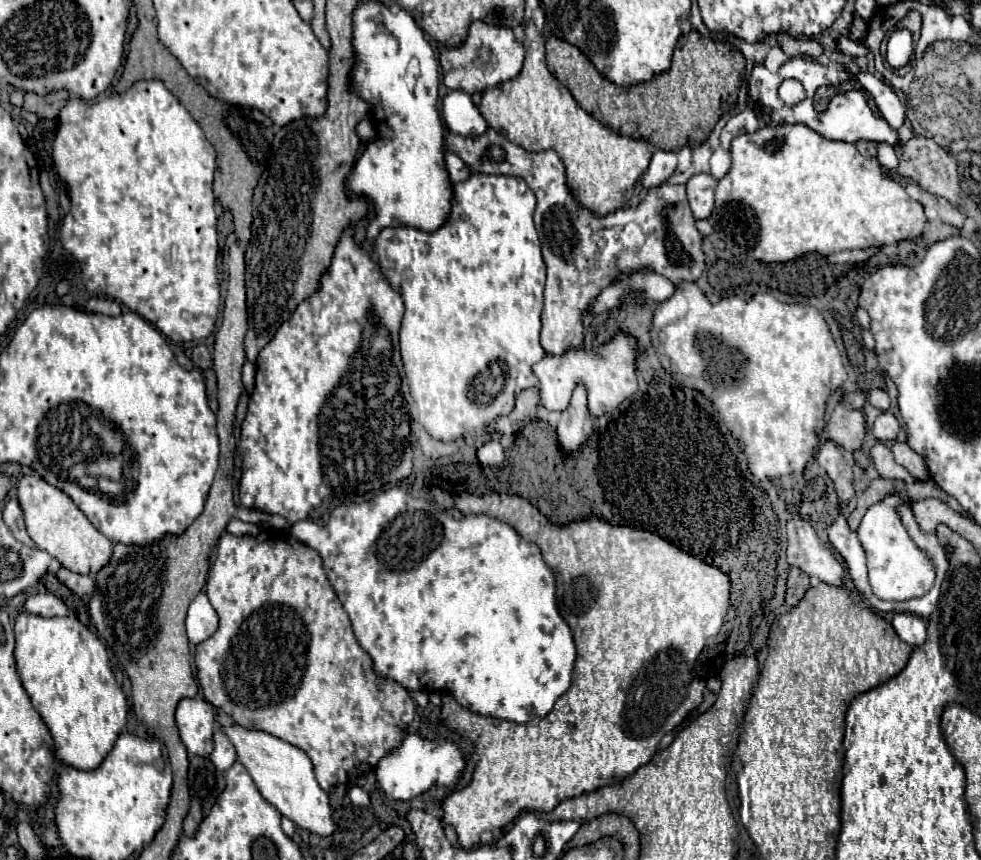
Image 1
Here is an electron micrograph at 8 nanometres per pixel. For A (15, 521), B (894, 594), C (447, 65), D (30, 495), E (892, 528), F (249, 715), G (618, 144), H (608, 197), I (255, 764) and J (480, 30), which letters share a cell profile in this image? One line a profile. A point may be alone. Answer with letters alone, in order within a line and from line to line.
A
B E
C J
D
F
G H
I

